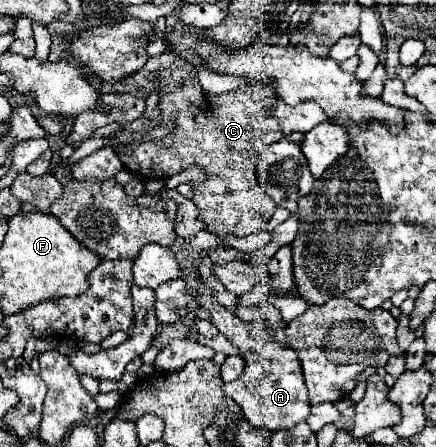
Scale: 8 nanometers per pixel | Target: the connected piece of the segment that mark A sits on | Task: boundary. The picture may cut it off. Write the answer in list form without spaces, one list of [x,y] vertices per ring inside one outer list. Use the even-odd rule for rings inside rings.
[[[205,283],[197,287],[197,301],[211,315],[211,321],[217,329],[241,351],[245,359],[245,371],[237,381],[225,383],[225,395],[229,395],[241,409],[243,415],[259,429],[289,429],[309,415],[307,387],[303,383],[301,361],[291,347],[285,347],[275,341],[275,329],[263,321],[241,321],[225,305],[221,305]]]

